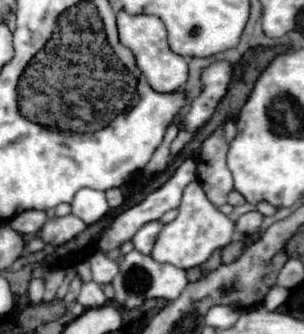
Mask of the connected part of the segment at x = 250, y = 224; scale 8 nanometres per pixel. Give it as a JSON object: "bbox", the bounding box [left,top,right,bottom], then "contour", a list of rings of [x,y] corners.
{"bbox":[236,211,262,235],"contour":[[[258,211],[244,213],[236,221],[236,231],[240,235],[250,235],[250,233],[256,233],[260,229],[260,223],[262,223],[262,215]]]}

